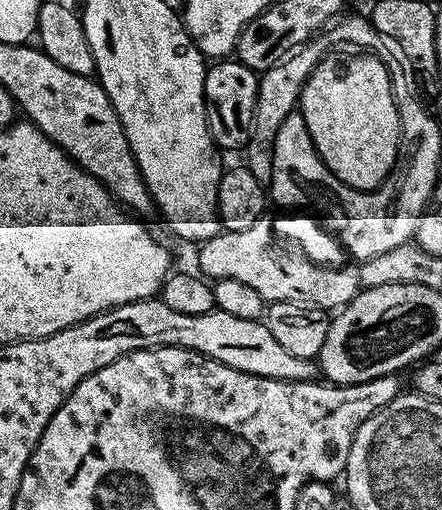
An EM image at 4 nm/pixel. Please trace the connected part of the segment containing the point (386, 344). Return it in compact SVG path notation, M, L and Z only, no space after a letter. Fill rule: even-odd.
M366 293L356 296L339 308L340 315L328 324L326 341L322 345L318 356L318 367L323 378L329 383L343 385L345 383L361 383L377 379L383 375L395 375L411 368L410 362L410 329L408 329L408 317L406 317L406 305L397 303L393 296L376 297L374 293Z

